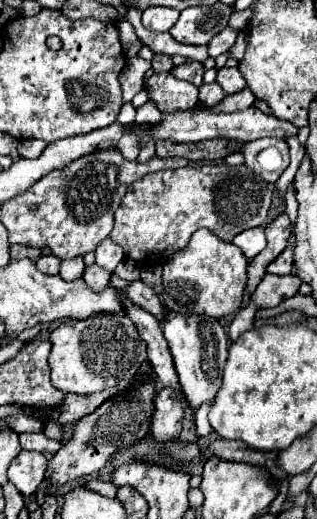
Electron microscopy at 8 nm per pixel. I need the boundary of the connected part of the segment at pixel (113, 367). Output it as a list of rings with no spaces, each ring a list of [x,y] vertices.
[[[99,313],[85,321],[61,323],[49,337],[53,349],[49,355],[51,383],[63,393],[97,393],[131,379],[147,359],[145,341],[129,317]]]

